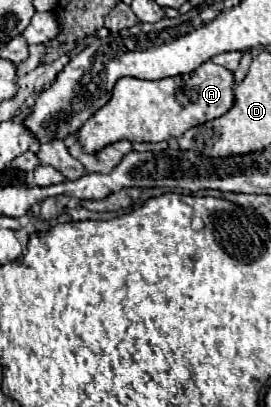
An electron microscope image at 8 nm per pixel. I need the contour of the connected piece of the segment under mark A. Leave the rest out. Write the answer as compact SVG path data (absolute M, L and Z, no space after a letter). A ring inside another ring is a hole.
M211 60L201 64L191 74L163 78L163 80L139 80L121 78L115 84L111 100L97 110L75 134L83 152L95 154L105 146L129 140L129 142L163 142L179 138L193 126L201 126L209 120L223 116L233 106L233 74Z

